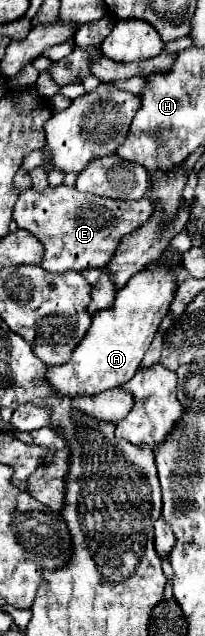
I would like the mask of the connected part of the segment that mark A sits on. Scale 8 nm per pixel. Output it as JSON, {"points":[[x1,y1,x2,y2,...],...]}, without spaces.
{"points":[[181,256,159,258,157,270,137,272,125,288,121,288,109,308,93,316,85,338,75,348,71,360,63,366,49,366,47,380,53,390,61,396,75,398,77,394,101,394,109,388,117,388,125,380,131,380,143,360,145,350,151,346,153,336,161,324,161,318,167,314,169,304,175,296,175,266,181,266]]}

